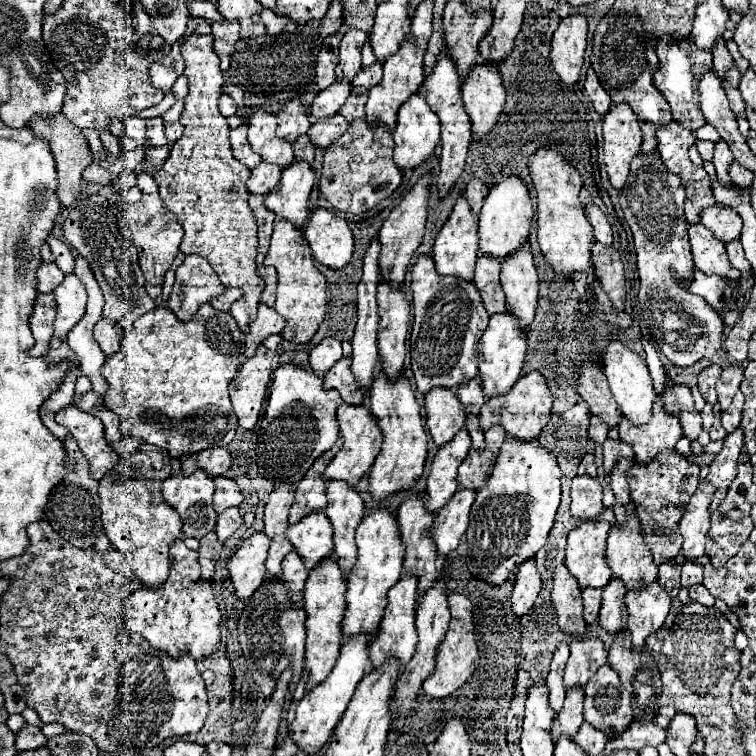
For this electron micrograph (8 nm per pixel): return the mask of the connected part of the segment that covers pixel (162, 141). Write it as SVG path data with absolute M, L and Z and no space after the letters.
M149 118L147 120L147 142L155 148L165 146L167 138L165 138L165 130L163 130L163 120L161 118Z

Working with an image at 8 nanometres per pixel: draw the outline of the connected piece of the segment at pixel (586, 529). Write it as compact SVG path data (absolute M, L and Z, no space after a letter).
M585 520L569 532L565 564L581 588L603 588L611 580L611 568L605 560L609 528L609 522Z

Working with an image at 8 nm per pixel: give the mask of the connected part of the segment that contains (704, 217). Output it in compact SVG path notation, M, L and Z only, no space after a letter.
M715 204L705 208L699 216L701 216L701 224L705 224L721 242L731 242L739 238L743 222L733 208Z

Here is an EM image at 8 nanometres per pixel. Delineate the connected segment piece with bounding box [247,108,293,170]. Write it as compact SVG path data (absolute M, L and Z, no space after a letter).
M257 108L257 112L249 118L249 134L247 140L251 148L261 154L263 162L275 164L281 170L291 166L293 162L293 148L289 142L275 136L277 118Z

